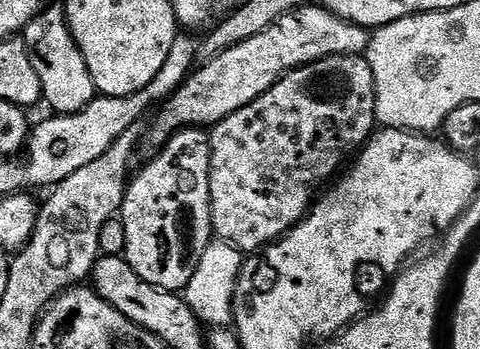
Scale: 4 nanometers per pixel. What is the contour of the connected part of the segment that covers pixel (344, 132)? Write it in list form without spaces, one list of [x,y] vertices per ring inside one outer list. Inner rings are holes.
[[[365,55],[328,56],[323,60],[300,66],[286,76],[281,76],[267,92],[260,94],[260,98],[256,98],[248,106],[236,110],[236,114],[213,125],[210,132],[210,213],[214,223],[214,236],[219,241],[233,244],[235,248],[246,254],[257,253],[267,244],[273,244],[275,240],[282,239],[291,228],[296,227],[306,217],[316,197],[323,191],[324,185],[339,175],[338,167],[342,163],[345,165],[361,149],[362,145],[370,139],[375,128],[374,79],[370,63],[366,61]]]

